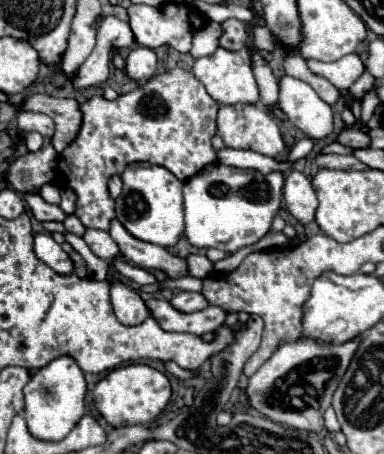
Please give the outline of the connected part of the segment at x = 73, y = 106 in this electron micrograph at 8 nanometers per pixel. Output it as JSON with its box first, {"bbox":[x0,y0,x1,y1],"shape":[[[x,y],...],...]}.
{"bbox":[23,94,81,152],"shape":[[[31,94],[23,102],[23,110],[33,110],[33,112],[43,112],[47,114],[55,126],[57,126],[57,142],[53,146],[57,152],[65,150],[77,136],[81,128],[81,104],[75,98],[53,98],[53,96],[43,96],[43,94]]]}

